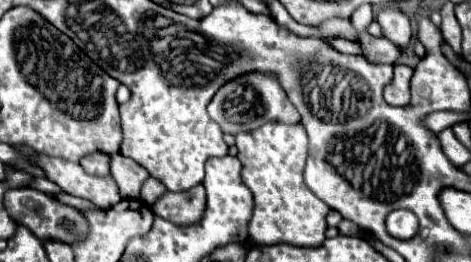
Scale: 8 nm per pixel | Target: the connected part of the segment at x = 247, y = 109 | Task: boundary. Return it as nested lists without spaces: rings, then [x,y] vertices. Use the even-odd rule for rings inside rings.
[[[249,73],[225,83],[209,103],[209,117],[221,125],[223,133],[237,135],[241,131],[255,131],[269,121],[281,121],[287,125],[299,123],[297,109],[289,103],[285,91],[281,91],[277,79],[271,75],[257,75]]]

